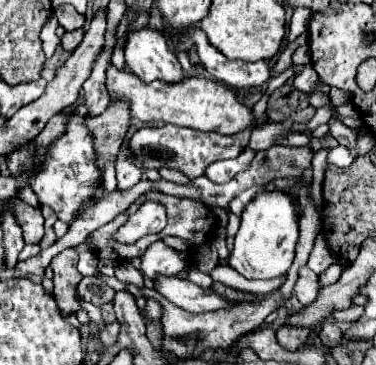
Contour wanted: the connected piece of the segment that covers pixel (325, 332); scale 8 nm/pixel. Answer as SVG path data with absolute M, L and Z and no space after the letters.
M330 322L322 324L318 336L326 346L338 346L338 342L342 342L342 330L336 324L330 324Z

